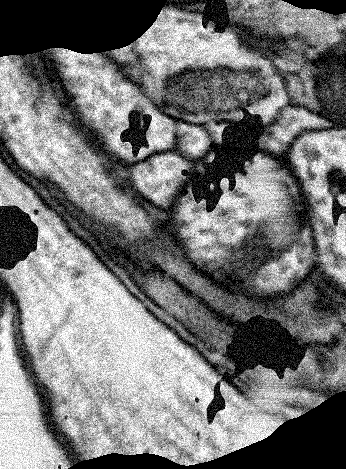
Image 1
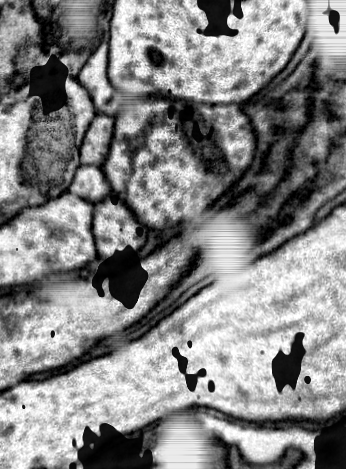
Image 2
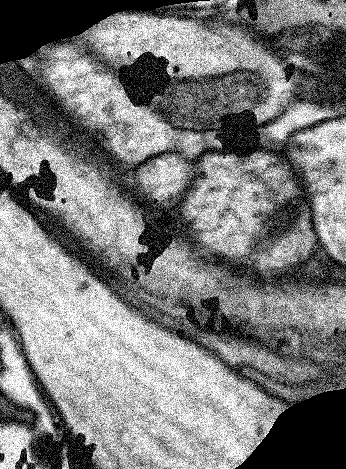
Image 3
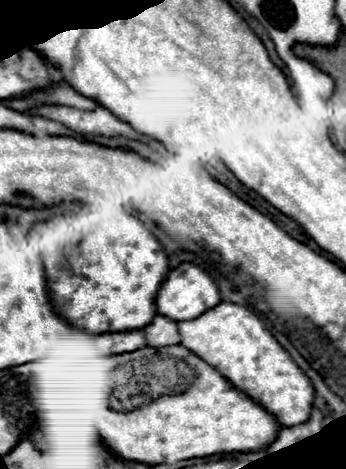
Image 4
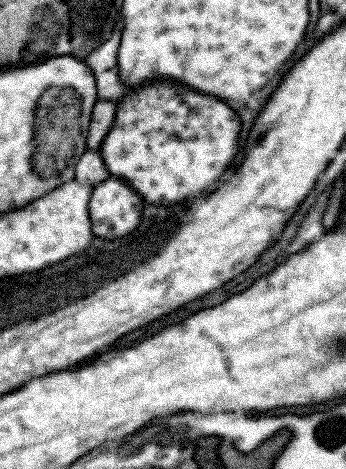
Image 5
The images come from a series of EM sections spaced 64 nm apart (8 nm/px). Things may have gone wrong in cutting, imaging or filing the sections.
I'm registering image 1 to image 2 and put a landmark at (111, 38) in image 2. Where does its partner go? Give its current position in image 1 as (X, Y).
(338, 130)

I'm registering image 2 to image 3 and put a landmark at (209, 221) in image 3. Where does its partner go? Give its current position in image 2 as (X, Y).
(173, 196)

